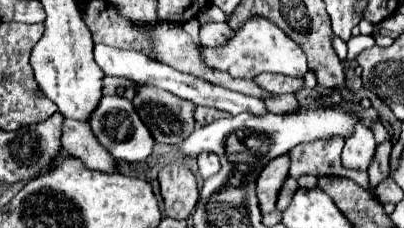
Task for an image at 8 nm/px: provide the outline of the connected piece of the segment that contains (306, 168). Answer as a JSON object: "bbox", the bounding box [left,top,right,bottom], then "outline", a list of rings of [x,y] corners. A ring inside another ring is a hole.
{"bbox":[291,138,369,190],"outline":[[[333,138],[333,142],[309,142],[305,146],[297,146],[297,150],[291,150],[291,178],[301,178],[307,174],[313,174],[317,178],[321,176],[341,176],[353,180],[363,190],[369,190],[369,176],[367,172],[357,170],[345,170],[341,166],[341,148],[343,140]]]}

